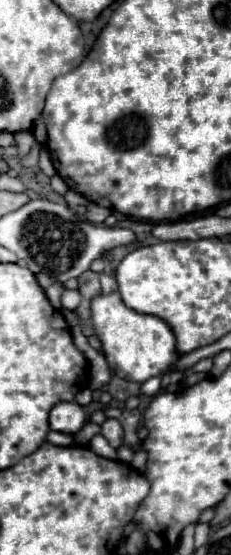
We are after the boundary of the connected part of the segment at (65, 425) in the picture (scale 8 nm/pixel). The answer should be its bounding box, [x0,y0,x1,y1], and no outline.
[50,401,86,435]

